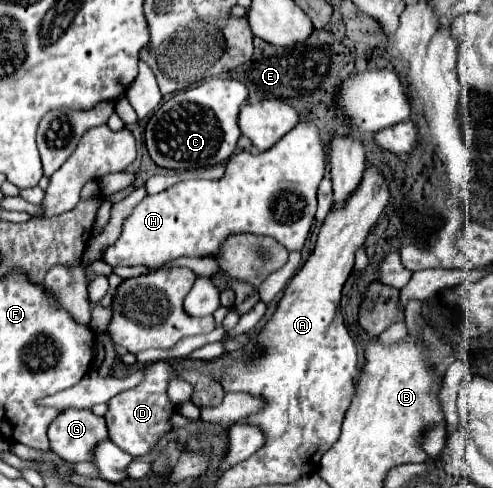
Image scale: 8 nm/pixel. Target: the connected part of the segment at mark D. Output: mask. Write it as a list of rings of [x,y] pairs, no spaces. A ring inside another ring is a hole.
[[[158,361],[152,365],[146,365],[146,377],[144,381],[130,391],[124,391],[108,401],[108,411],[104,415],[106,427],[108,427],[108,437],[126,453],[132,457],[148,453],[160,437],[164,437],[168,431],[172,431],[170,417],[174,413],[174,407],[170,405],[170,399],[166,395],[168,381],[176,375],[174,367],[170,363]]]

